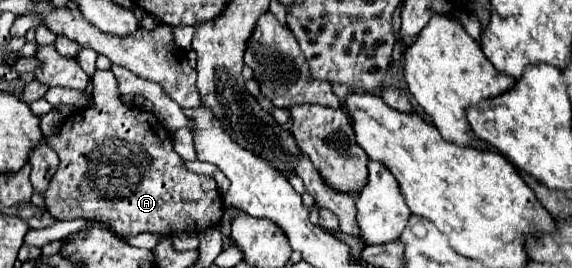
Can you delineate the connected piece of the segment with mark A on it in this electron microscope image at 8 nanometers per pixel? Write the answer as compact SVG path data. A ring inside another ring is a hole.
M95 71L91 85L95 97L93 107L71 113L65 119L61 131L45 139L61 159L59 169L45 193L47 211L59 221L107 221L121 237L151 231L159 235L173 235L181 231L199 235L207 229L217 227L223 217L223 195L217 189L215 179L207 175L195 175L185 167L183 159L173 149L171 133L157 121L151 111L145 111L141 107L125 107L119 101L117 80L112 71Z

